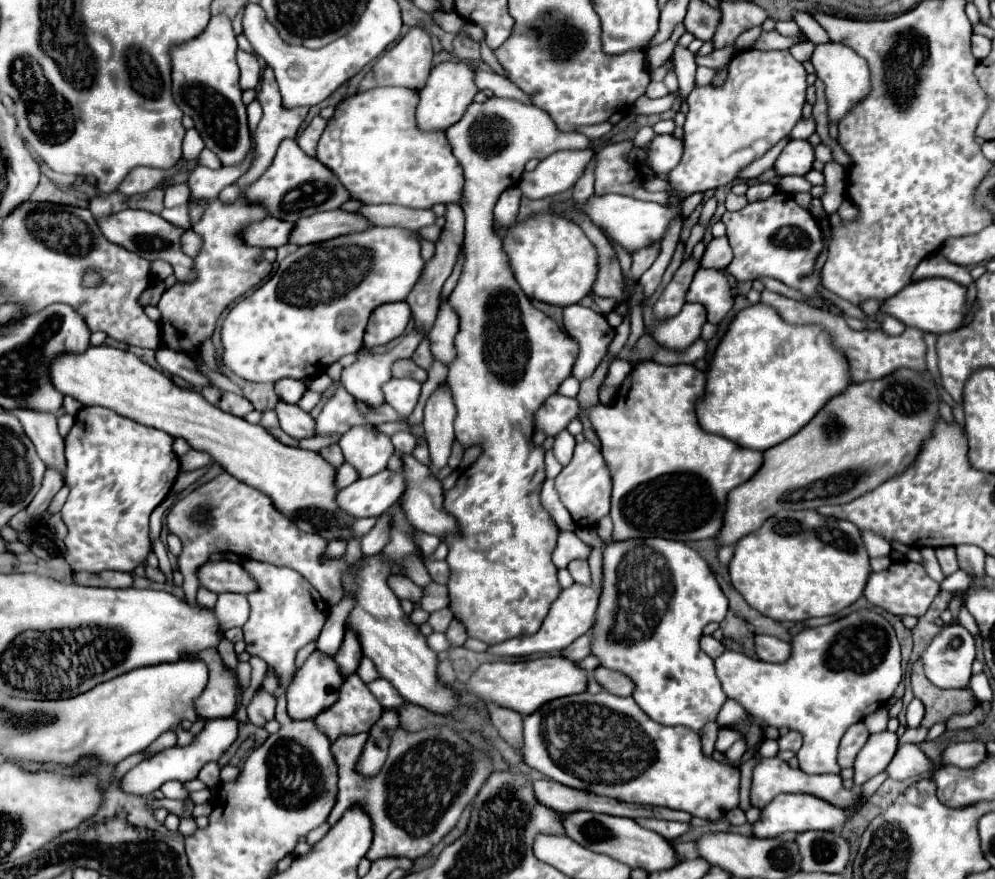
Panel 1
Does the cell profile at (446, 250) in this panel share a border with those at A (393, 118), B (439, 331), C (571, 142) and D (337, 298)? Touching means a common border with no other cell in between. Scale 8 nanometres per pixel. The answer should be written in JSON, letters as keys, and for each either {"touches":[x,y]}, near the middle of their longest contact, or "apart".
{"A":{"touches":[455,204]},"B":{"touches":[435,317]},"C":{"touches":[463,227]},"D":{"touches":[417,281]}}

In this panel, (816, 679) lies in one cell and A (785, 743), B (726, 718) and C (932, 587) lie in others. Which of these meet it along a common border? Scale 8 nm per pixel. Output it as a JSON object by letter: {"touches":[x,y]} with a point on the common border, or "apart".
{"A":{"touches":[802,738]},"B":{"touches":[739,702]},"C":{"touches":[876,609]}}

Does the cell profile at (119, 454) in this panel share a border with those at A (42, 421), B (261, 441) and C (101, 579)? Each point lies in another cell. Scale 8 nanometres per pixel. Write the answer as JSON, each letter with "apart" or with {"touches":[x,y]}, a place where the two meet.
{"A":{"touches":[64,456]},"B":{"touches":[132,419]},"C":{"touches":[103,571]}}

